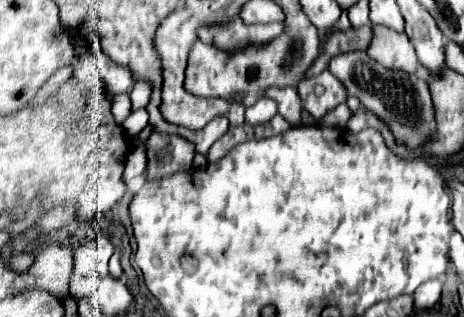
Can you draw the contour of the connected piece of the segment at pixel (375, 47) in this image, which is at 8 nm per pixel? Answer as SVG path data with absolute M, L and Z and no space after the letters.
M374 27L374 39L368 47L368 55L390 71L414 73L418 59L412 43L404 33L388 31L386 27Z

